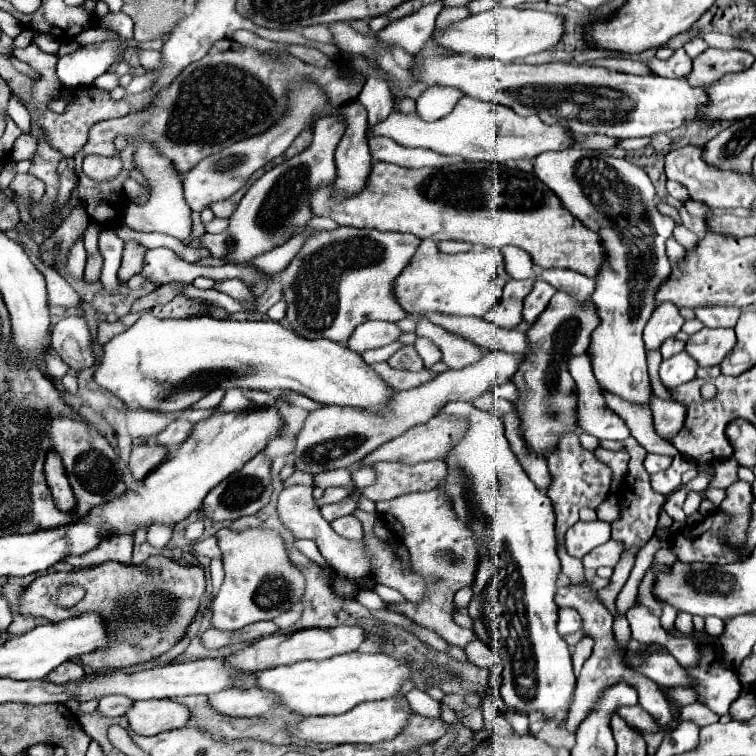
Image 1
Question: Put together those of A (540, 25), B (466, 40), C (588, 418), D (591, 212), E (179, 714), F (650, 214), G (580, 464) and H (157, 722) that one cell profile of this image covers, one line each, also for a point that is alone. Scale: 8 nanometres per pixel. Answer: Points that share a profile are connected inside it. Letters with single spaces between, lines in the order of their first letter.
A B
C
D F
E H
G

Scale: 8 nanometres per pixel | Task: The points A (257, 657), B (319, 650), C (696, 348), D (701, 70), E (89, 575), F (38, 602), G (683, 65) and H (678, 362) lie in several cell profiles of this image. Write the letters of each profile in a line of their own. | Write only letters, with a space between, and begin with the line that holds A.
A B
C
D
E F
G
H

